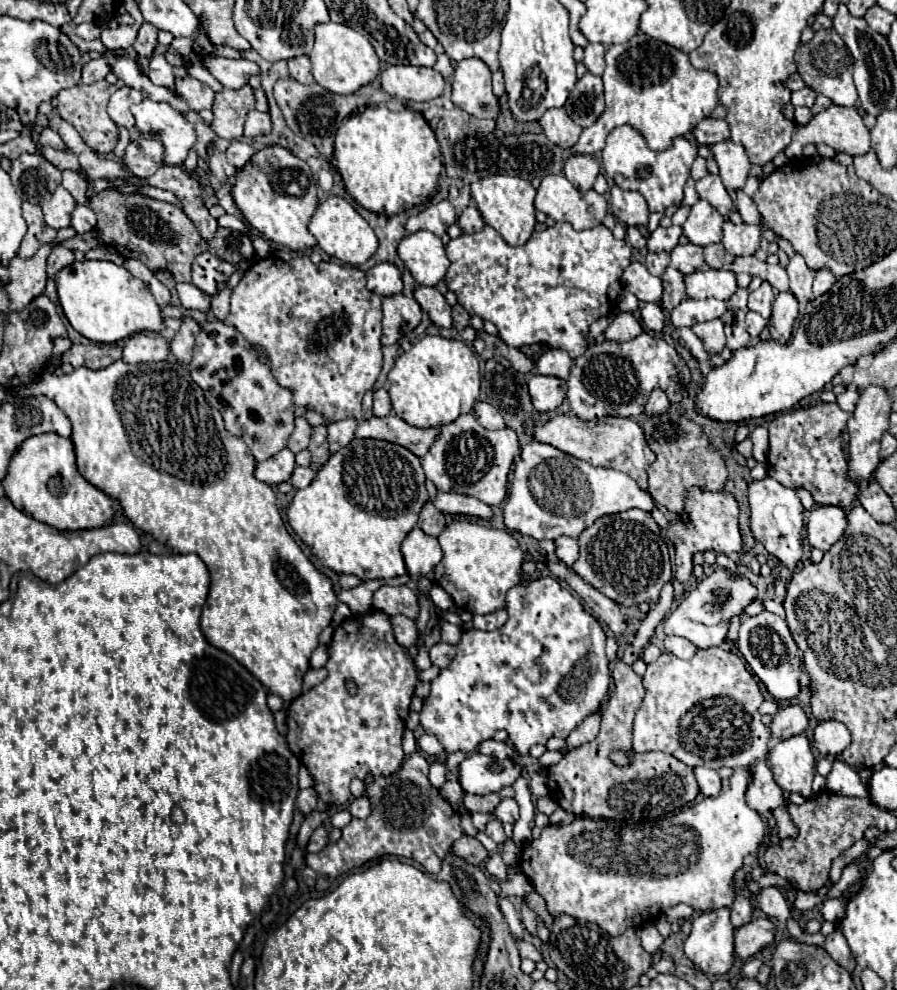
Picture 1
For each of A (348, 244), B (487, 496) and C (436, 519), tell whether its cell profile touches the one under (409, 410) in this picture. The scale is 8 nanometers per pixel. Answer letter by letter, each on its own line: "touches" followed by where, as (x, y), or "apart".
A: apart
B: touches (456, 419)
C: apart

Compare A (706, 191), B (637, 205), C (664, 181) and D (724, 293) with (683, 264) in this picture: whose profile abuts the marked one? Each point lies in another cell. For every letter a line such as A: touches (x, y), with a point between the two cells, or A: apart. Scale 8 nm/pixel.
A: apart
B: apart
C: apart
D: touches (694, 271)

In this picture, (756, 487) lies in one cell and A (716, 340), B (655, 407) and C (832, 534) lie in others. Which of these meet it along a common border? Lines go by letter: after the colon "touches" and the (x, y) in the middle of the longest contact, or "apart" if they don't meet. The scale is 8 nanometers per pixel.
A: apart
B: apart
C: touches (804, 525)

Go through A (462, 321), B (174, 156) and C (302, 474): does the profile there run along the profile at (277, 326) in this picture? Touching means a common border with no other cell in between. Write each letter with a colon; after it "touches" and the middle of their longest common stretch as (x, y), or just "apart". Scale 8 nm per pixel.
A: apart
B: apart
C: apart

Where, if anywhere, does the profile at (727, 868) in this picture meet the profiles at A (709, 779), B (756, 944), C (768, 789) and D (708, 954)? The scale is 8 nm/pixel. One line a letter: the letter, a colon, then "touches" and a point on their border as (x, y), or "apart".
A: touches (718, 793)
B: apart
C: touches (744, 795)
D: touches (712, 909)

